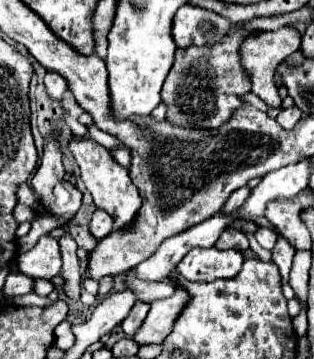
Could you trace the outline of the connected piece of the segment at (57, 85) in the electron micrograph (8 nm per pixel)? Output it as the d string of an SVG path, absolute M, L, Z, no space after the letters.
M46 72L44 86L46 86L46 92L48 92L48 96L50 96L52 100L62 100L64 92L68 90L66 80L62 80L62 76L58 76L56 72Z

